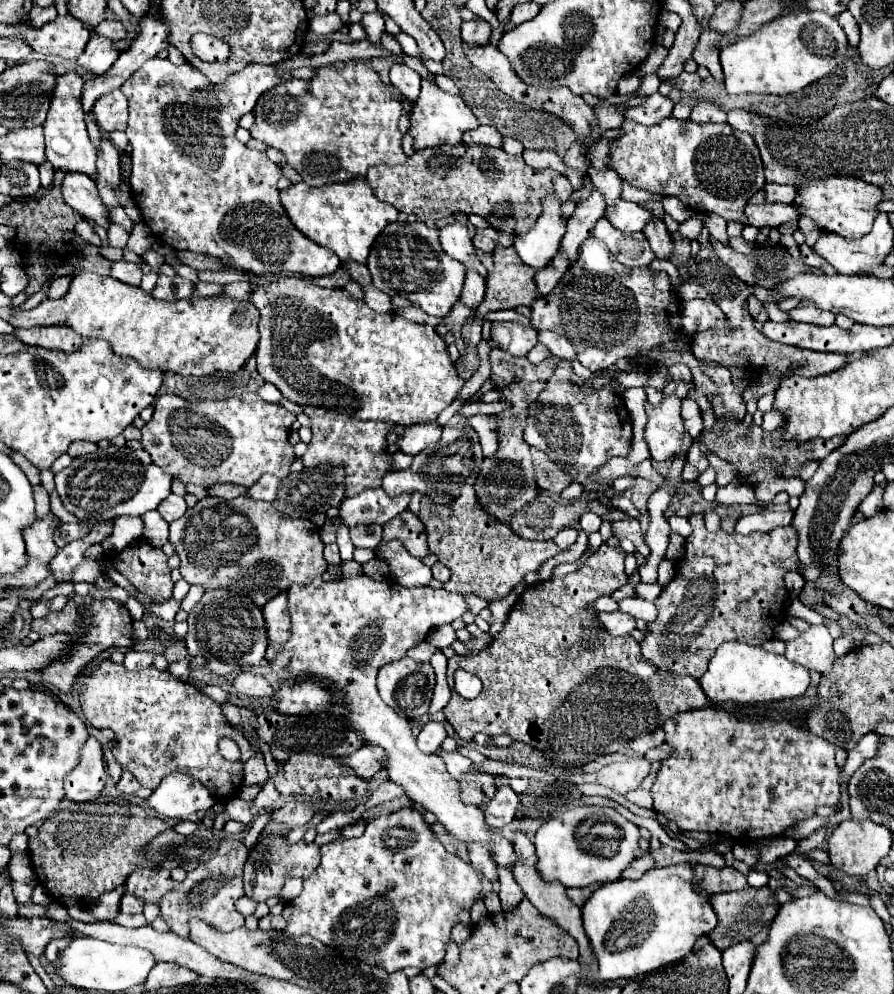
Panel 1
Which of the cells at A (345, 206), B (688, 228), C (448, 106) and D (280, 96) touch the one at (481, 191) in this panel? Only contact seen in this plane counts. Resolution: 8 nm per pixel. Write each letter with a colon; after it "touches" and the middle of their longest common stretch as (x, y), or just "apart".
A: touches (375, 193)
B: apart
C: touches (430, 147)
D: touches (385, 164)

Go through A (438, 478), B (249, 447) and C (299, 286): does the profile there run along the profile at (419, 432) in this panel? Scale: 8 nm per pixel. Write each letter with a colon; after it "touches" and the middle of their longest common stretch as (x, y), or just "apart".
A: touches (431, 444)
B: apart
C: touches (421, 422)

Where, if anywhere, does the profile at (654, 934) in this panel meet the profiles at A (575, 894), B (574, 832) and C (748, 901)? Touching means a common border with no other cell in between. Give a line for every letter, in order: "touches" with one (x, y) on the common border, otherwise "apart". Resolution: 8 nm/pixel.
A: touches (591, 895)
B: touches (610, 881)
C: touches (714, 912)

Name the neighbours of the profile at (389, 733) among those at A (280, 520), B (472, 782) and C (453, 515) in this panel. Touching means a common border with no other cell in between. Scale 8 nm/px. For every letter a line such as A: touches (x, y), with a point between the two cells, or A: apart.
A: touches (298, 584)
B: touches (457, 781)
C: touches (452, 591)

